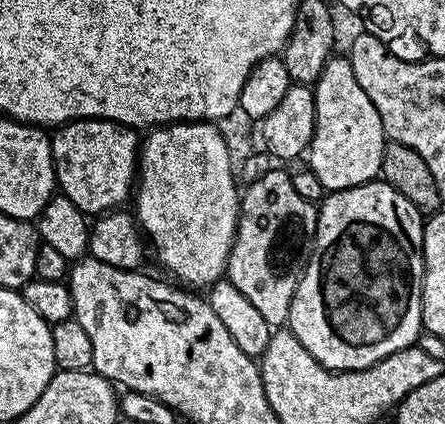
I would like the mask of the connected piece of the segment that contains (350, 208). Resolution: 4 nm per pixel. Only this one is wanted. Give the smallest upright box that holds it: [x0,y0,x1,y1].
[288,178,424,372]

